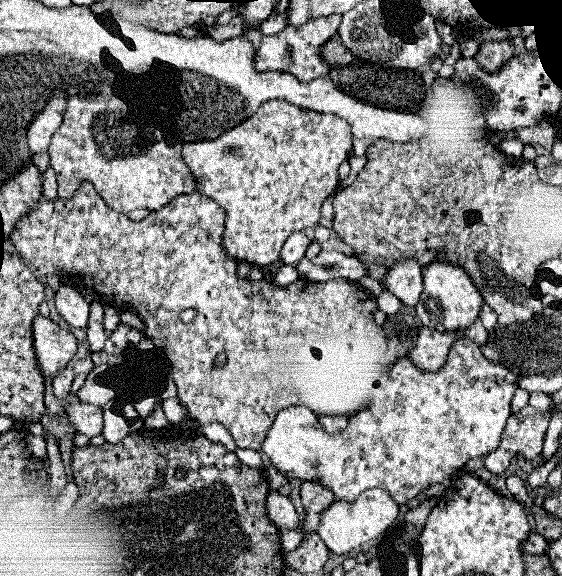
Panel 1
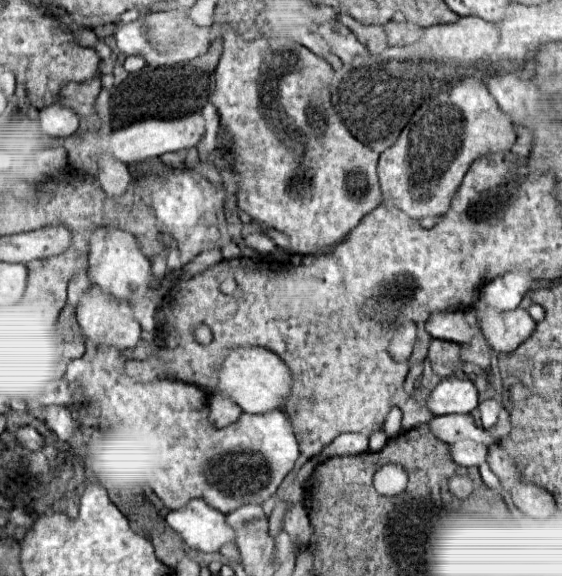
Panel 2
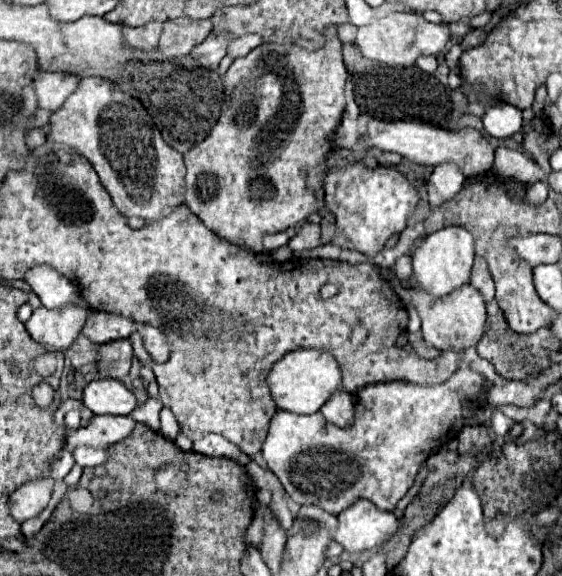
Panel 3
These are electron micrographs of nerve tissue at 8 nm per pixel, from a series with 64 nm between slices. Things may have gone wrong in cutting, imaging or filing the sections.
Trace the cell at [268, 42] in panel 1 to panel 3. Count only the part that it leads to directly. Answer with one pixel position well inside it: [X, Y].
[282, 105]

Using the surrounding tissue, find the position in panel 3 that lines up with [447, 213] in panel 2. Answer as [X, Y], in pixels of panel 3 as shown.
[114, 213]

